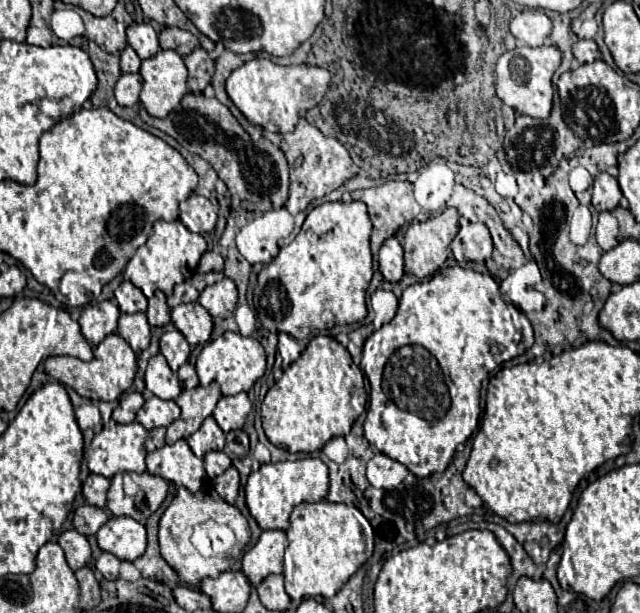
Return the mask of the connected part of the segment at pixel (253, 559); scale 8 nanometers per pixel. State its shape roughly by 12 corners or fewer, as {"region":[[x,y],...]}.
{"region":[[262,531],[244,553],[242,571],[252,585],[282,573],[284,531]]}

